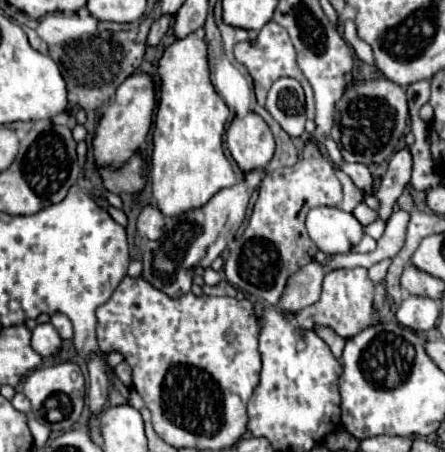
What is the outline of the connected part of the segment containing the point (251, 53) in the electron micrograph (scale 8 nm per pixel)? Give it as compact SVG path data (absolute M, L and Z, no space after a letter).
M268 22L268 24L258 32L258 38L256 38L254 44L250 44L248 40L238 42L238 44L234 46L234 56L236 56L236 60L238 60L240 64L244 64L246 70L250 72L250 76L252 76L252 80L254 80L254 90L256 90L256 98L258 98L258 100L266 100L266 94L268 94L272 82L278 80L278 76L296 78L296 80L302 84L302 88L304 88L306 98L305 114L307 120L314 120L315 102L313 90L310 84L308 84L308 80L302 76L302 72L300 72L300 68L298 68L298 64L296 64L296 50L294 50L294 46L290 44L288 32L286 32L280 24Z

